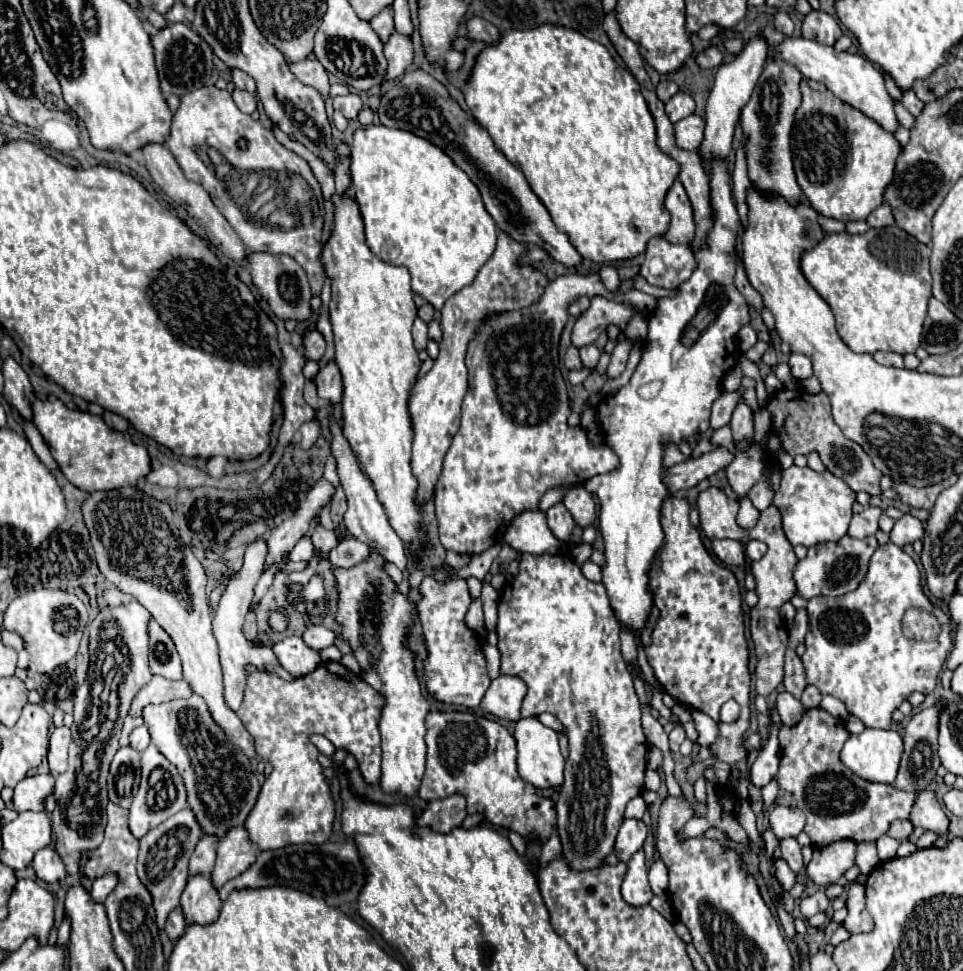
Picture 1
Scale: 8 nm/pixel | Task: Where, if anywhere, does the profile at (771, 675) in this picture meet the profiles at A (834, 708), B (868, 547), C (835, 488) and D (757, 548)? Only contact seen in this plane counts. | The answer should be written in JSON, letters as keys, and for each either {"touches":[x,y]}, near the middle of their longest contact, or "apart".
{"A":"apart","B":{"touches":[793,577]},"C":{"touches":[782,524]},"D":{"touches":[766,550]}}

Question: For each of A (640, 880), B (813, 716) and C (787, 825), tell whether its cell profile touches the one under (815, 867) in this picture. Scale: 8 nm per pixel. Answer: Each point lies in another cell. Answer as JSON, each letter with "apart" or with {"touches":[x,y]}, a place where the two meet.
{"A":"apart","B":{"touches":[837,840]},"C":"apart"}

